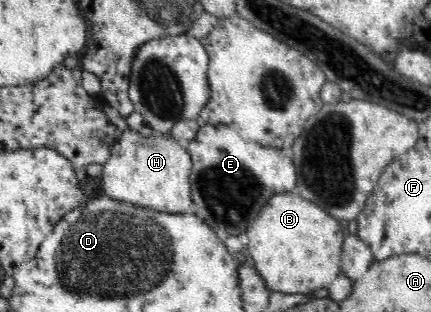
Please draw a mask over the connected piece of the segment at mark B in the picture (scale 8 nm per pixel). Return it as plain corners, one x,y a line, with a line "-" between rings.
277,194
269,198
265,210
261,210
257,220
247,226
245,233
249,238
247,250
253,259
252,266
270,291
323,294
325,288
339,276
343,230
321,206
301,196

